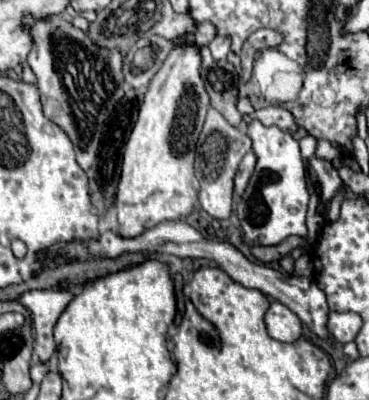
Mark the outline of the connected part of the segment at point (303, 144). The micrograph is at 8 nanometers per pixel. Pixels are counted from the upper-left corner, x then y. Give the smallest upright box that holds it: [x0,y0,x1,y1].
[300,136,318,158]

